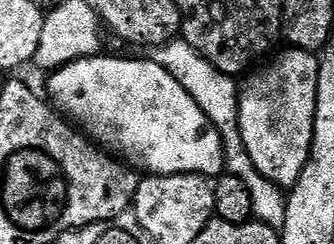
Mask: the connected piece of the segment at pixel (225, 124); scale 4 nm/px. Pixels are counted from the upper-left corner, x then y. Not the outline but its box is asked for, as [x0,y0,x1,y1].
[153,37,287,228]

